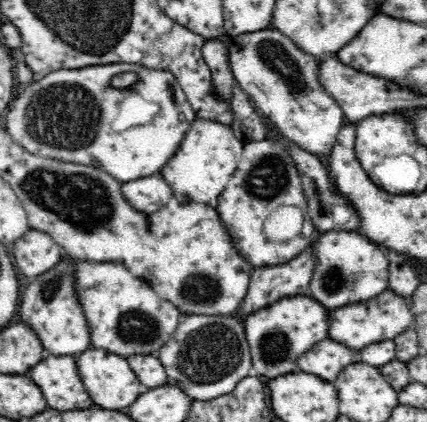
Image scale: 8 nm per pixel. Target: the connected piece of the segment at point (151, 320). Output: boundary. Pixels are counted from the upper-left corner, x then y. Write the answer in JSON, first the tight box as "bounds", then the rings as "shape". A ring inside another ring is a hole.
{"bounds":[69,259,183,358],"shape":[[[69,259],[77,277],[77,293],[87,323],[91,327],[91,345],[103,347],[111,354],[129,358],[131,355],[149,355],[160,351],[173,337],[183,316],[173,303],[157,297],[157,293],[143,281],[133,277],[117,263],[91,263]]]}

